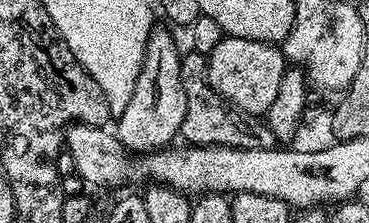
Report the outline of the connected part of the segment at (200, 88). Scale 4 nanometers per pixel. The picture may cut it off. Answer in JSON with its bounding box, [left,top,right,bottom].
[182,51,275,149]

